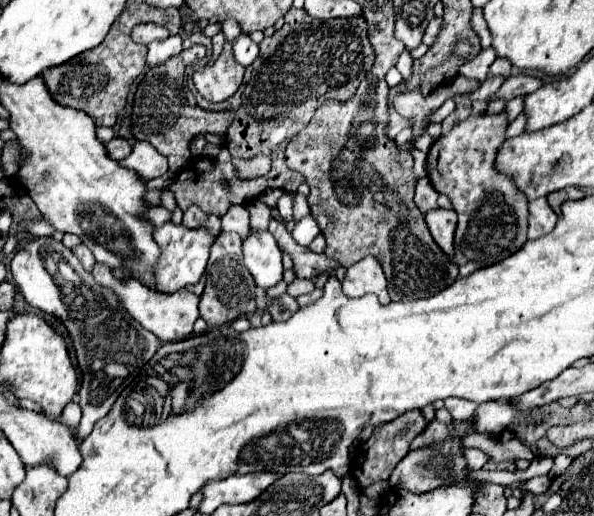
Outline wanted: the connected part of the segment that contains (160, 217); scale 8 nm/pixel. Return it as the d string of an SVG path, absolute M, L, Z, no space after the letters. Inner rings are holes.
M151 206L151 210L145 214L149 220L153 220L153 226L161 226L167 220L171 220L171 212L165 206Z

